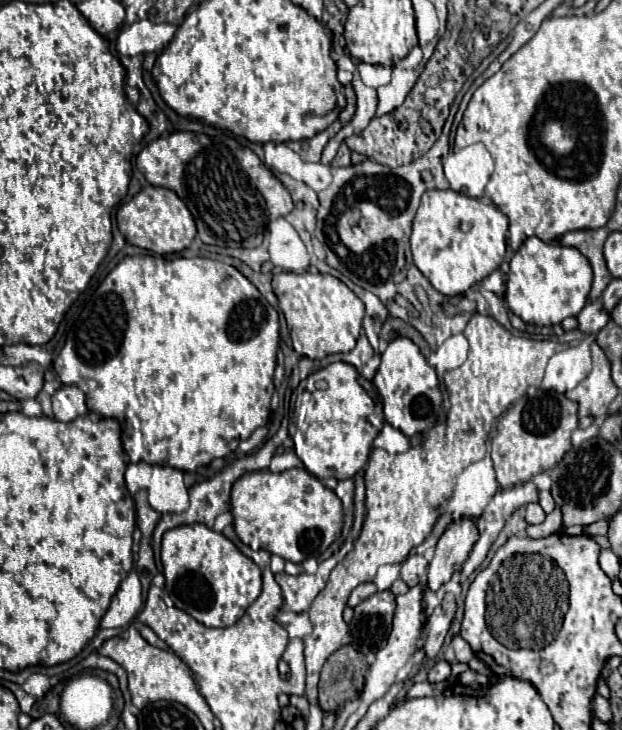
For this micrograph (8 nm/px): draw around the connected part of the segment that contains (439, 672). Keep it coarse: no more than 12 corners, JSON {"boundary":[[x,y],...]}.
{"boundary":[[438,661],[430,673],[430,683],[440,683],[450,677],[448,661]]}

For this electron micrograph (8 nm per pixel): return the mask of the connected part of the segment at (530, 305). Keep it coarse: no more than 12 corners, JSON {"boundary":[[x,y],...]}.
{"boundary":[[528,237],[510,261],[506,305],[556,325],[588,301],[574,247]]}

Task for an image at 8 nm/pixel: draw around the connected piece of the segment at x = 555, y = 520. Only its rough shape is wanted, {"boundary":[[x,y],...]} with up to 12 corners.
{"boundary":[[560,507],[546,515],[540,525],[528,525],[526,535],[532,539],[548,537],[562,525]]}

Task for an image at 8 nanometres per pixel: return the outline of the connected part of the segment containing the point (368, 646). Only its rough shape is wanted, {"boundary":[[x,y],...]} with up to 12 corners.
{"boundary":[[378,591],[354,607],[352,647],[386,645],[396,599]]}

